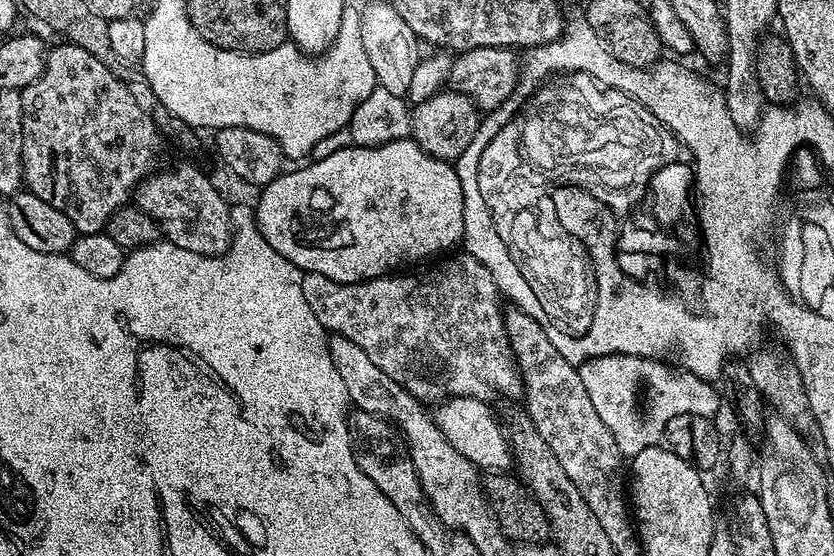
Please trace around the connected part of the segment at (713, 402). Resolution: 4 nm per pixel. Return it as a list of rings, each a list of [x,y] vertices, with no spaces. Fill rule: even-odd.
[[[612,354],[593,357],[579,365],[579,377],[594,403],[594,410],[611,431],[623,457],[633,458],[650,444],[645,438],[644,422],[638,412],[637,394],[643,383],[650,398],[650,412],[660,428],[667,426],[678,414],[698,414],[713,419],[720,408],[720,398],[711,381],[704,380],[687,370],[674,372],[658,358],[642,358],[636,355]]]

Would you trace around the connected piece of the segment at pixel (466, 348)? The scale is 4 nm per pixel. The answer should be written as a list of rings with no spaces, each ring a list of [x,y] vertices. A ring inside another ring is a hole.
[[[460,254],[449,264],[440,264],[421,276],[389,274],[375,280],[361,280],[359,284],[339,284],[326,274],[307,273],[304,277],[306,302],[329,333],[350,338],[356,346],[366,350],[366,358],[394,382],[413,386],[423,372],[429,372],[436,384],[449,397],[473,396],[475,400],[492,402],[496,395],[523,397],[524,380],[512,355],[508,331],[504,325],[505,309],[500,308],[502,293],[496,277],[482,262],[467,254]]]

